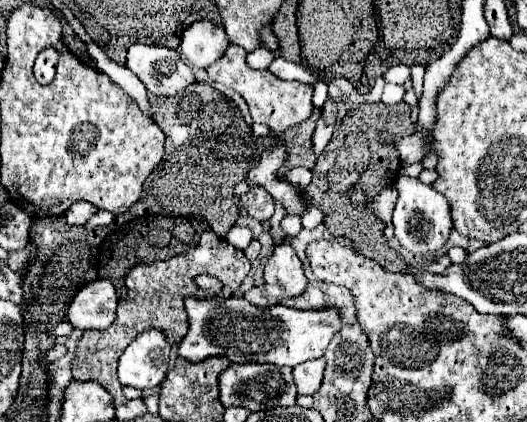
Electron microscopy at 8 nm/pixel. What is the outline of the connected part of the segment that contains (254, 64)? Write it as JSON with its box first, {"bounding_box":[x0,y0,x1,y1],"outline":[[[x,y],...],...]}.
{"bounding_box":[246,48,276,70],"outline":[[[257,48],[248,53],[246,60],[251,68],[256,70],[266,70],[266,68],[272,64],[274,58],[276,58],[276,56],[274,56],[268,48]]]}

